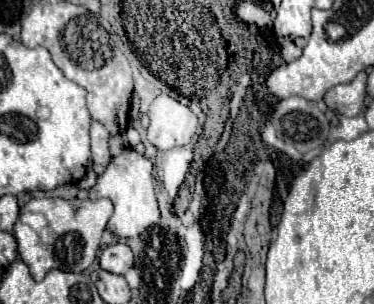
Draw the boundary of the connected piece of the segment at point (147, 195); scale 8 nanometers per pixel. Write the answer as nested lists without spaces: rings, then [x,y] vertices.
[[[125,149],[121,155],[111,159],[105,173],[89,189],[91,199],[105,197],[105,199],[113,201],[115,211],[107,223],[107,229],[113,235],[137,237],[159,221],[159,207],[157,207],[157,199],[155,199],[155,185],[153,185],[151,171],[153,171],[153,165],[149,159],[139,155],[135,149]]]

